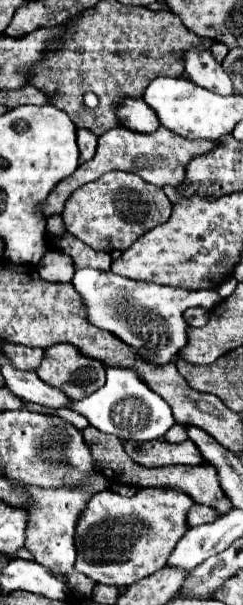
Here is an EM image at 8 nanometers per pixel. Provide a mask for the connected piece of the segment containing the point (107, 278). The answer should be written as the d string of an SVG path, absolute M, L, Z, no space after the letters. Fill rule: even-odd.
M97 269L76 270L73 276L73 287L83 297L87 305L89 321L105 331L111 331L121 341L133 345L139 349L137 353L155 363L169 363L175 359L175 355L181 351L181 347L187 343L187 323L183 319L183 311L189 307L203 307L213 309L221 297L213 291L185 291L185 289L173 289L173 287L161 287L155 283L145 281L133 281L125 279L121 275L115 275L111 271L97 271Z

